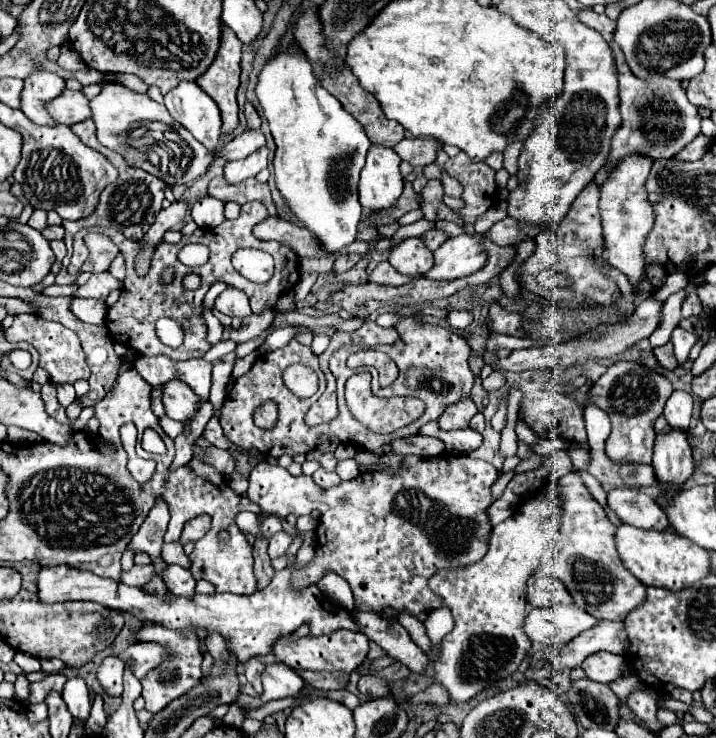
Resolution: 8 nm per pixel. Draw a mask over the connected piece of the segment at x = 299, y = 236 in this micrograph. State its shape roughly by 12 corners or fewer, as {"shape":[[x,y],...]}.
{"shape":[[280,217],[254,229],[260,239],[292,247],[300,257],[320,257],[312,233]]}

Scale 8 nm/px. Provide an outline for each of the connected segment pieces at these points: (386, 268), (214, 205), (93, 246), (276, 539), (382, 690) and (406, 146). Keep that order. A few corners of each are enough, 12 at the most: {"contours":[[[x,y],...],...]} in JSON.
{"contours":[[[388,261],[378,263],[370,281],[406,285],[418,277],[396,273]],[[198,199],[190,215],[202,229],[214,229],[226,219],[224,203]],[[88,235],[84,271],[106,271],[118,247],[106,235]],[[278,531],[270,537],[268,555],[286,553],[294,537]],[[362,675],[358,691],[378,699],[388,689],[384,679]],[[404,139],[394,151],[412,167],[436,161],[436,139]]]}

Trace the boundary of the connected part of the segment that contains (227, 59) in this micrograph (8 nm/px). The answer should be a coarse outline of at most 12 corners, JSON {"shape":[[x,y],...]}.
{"shape":[[222,23],[214,63],[196,83],[218,103],[222,133],[238,125],[242,41]]}

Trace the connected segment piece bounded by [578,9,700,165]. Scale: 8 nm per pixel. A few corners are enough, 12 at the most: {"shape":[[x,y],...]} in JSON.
{"shape":[[584,9],[616,57],[622,125],[610,161],[678,155],[700,115],[674,79],[634,77],[616,23]]}

